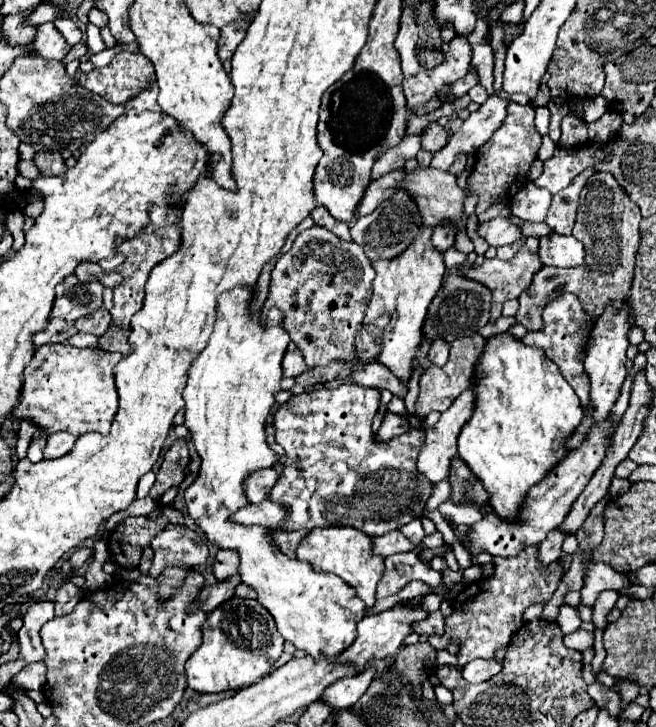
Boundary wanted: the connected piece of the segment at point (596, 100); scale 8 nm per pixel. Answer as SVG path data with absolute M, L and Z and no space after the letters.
M603 95L599 97L593 97L593 99L587 99L583 103L583 111L585 111L585 121L591 123L591 121L597 121L605 111L607 111L607 99Z

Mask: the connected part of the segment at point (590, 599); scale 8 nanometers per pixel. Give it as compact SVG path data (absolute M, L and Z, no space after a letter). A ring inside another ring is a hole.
M589 561L583 581L585 583L581 589L581 601L589 607L595 603L595 599L601 591L605 591L605 589L619 591L621 587L627 585L627 577L623 573L617 573L607 563L595 563L595 561Z

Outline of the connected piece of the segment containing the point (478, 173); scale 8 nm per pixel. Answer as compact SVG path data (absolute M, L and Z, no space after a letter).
M509 103L507 117L503 125L495 131L495 137L481 145L475 153L475 167L469 175L469 189L479 197L475 213L483 213L493 203L509 203L513 195L527 183L527 173L531 163L537 157L537 149L541 145L541 135L533 123L533 107L531 105L517 105Z

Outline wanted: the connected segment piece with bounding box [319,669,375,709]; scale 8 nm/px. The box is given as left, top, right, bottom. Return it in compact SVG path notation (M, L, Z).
M367 669L355 677L343 677L339 681L335 681L333 685L329 685L323 691L323 697L319 697L319 701L327 703L333 709L349 709L353 707L359 697L367 691L367 687L371 685L373 679L373 669Z

